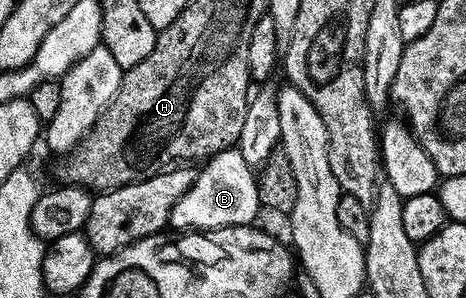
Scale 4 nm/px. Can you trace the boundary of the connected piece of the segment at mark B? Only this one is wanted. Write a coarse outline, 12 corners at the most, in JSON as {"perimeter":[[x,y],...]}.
{"perimeter":[[238,149],[197,172],[172,209],[178,233],[257,224],[255,168]]}

